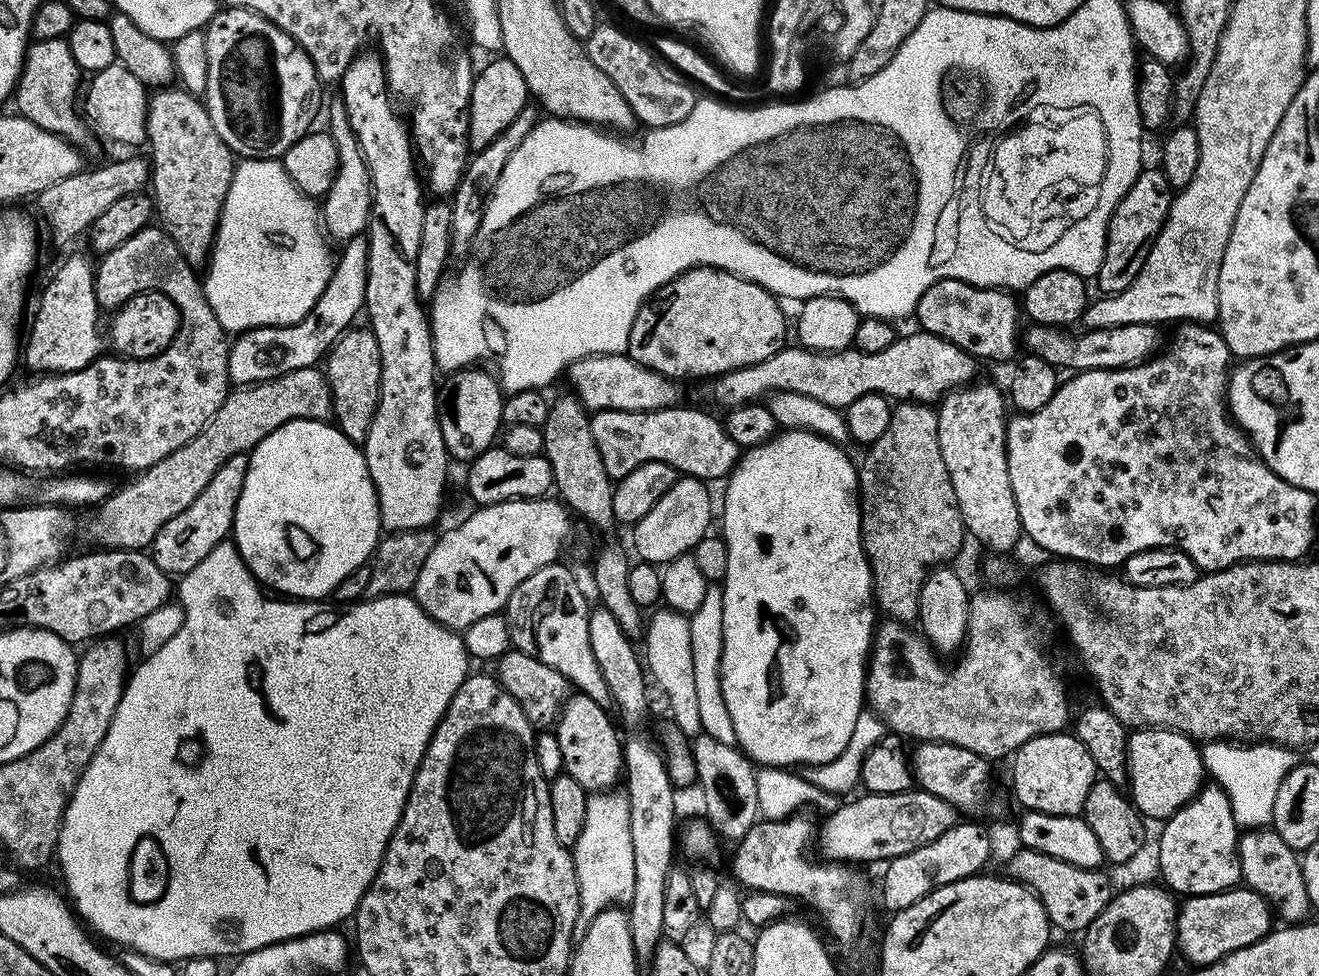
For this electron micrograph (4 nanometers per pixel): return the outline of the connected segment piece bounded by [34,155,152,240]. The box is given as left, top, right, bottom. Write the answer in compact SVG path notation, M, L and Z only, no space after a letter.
M128 156L125 160L116 160L113 164L104 164L101 168L85 167L78 174L70 174L70 178L62 178L62 182L54 182L40 195L35 197L34 204L40 207L48 228L56 240L72 240L76 235L87 233L94 218L104 213L118 198L126 198L126 194L144 192L149 187L152 165L149 157Z

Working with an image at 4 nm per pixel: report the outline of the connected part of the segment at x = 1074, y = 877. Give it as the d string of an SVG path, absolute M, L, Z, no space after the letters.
M1023 846L1017 849L1008 860L1007 875L1032 889L1034 895L1042 902L1048 915L1048 923L1053 929L1061 928L1064 932L1083 933L1084 929L1090 926L1090 922L1094 922L1094 918L1098 918L1098 914L1102 914L1104 907L1112 901L1114 887L1112 888L1111 882L1103 876L1103 871L1095 868L1079 868L1070 862L1062 862L1062 858L1050 858L1050 854L1035 852Z

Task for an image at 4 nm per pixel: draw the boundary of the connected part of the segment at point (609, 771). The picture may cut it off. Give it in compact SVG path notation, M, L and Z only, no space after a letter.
M572 694L565 699L560 710L560 718L554 725L558 746L562 749L564 772L570 778L574 778L574 782L578 782L578 786L582 786L589 794L615 789L625 771L622 736L616 733L616 728L608 717L608 710L605 705L594 702L594 698L583 694Z

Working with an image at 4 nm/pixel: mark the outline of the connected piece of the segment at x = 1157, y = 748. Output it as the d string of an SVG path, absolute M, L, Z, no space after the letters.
M1142 728L1129 735L1127 787L1132 788L1130 799L1136 805L1136 811L1149 821L1163 822L1179 808L1185 808L1200 791L1205 780L1204 757L1197 741L1191 736L1185 736L1183 732L1173 732L1171 728Z

